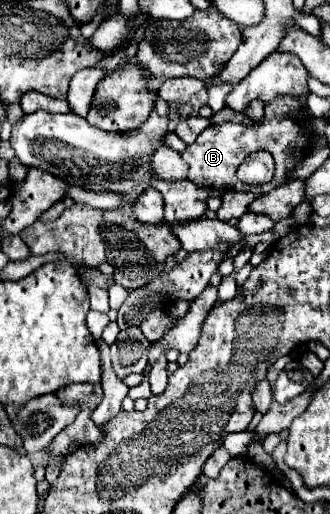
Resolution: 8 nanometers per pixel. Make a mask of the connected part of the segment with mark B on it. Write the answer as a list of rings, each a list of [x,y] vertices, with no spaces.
[[[278,96],[278,100],[274,100],[274,104],[268,104],[264,108],[264,118],[262,120],[254,120],[256,124],[252,124],[252,126],[234,124],[234,122],[210,124],[206,130],[202,130],[198,134],[196,142],[182,152],[184,162],[188,162],[188,166],[190,166],[188,180],[198,184],[200,188],[244,190],[244,192],[252,192],[256,196],[266,194],[268,190],[274,188],[274,182],[264,184],[264,186],[246,186],[234,176],[234,170],[246,158],[246,154],[256,152],[256,150],[268,150],[274,156],[276,174],[282,178],[280,184],[286,184],[290,172],[298,168],[298,164],[308,154],[306,150],[312,150],[312,144],[314,144],[312,130],[306,128],[302,120],[294,120],[290,116],[292,112],[298,112],[304,102],[306,102],[306,96]]]

